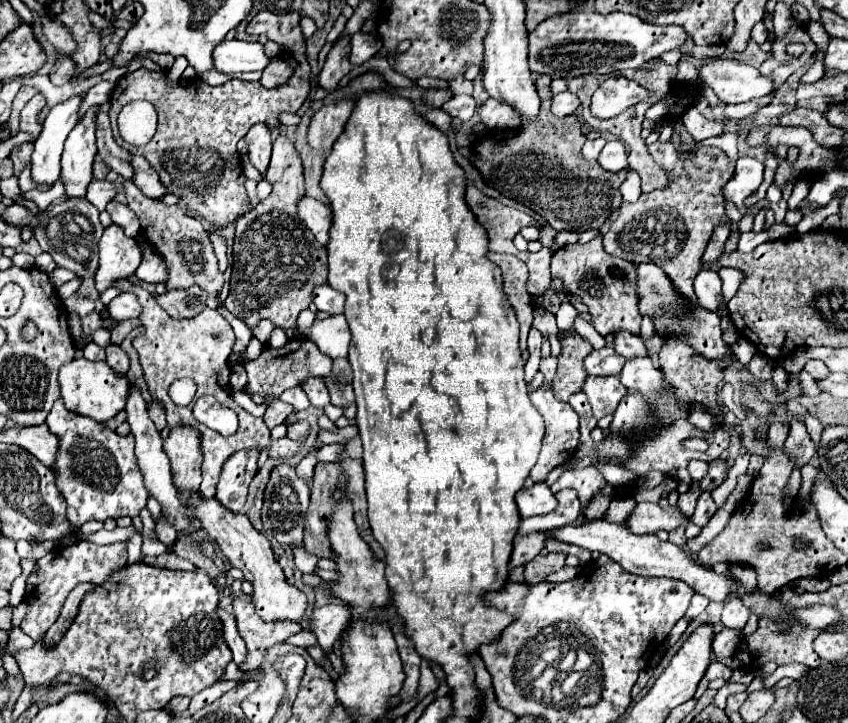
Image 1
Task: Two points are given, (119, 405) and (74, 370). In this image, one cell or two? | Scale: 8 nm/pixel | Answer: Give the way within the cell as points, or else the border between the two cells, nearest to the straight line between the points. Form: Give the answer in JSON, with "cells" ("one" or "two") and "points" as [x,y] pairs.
{"cells":"one","points":[[116,401]]}

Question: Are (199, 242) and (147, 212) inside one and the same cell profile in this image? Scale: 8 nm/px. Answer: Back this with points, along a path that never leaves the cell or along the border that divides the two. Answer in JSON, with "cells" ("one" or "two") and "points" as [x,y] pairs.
{"cells":"one","points":[[177,216]]}

